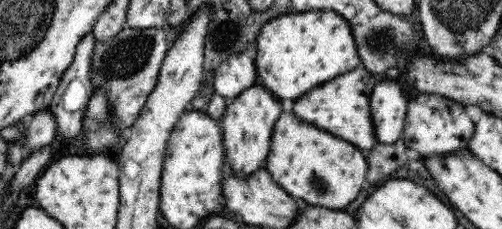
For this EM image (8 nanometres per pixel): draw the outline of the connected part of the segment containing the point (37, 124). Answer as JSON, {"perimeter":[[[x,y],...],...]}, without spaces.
{"perimeter":[[[49,107],[47,110],[35,112],[28,119],[26,126],[26,139],[24,140],[26,156],[31,152],[45,148],[47,144],[53,144],[57,139],[55,137],[56,122]]]}

